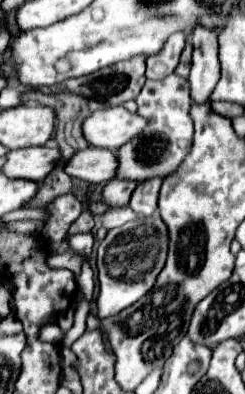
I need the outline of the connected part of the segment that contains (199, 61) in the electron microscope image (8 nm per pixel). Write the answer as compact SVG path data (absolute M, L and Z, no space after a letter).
M197 24L191 32L193 44L193 62L191 62L191 100L193 102L209 102L209 92L220 78L220 63L218 58L217 28L207 28Z

